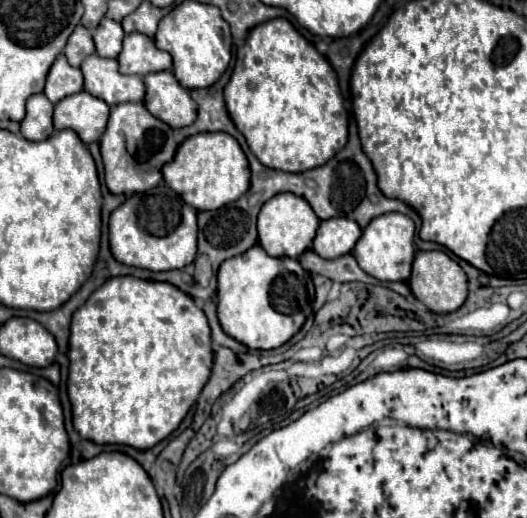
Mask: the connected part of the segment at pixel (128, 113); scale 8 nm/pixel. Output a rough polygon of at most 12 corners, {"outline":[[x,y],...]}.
{"outline":[[143,103],[111,109],[105,183],[133,195],[163,181],[173,129]]}

